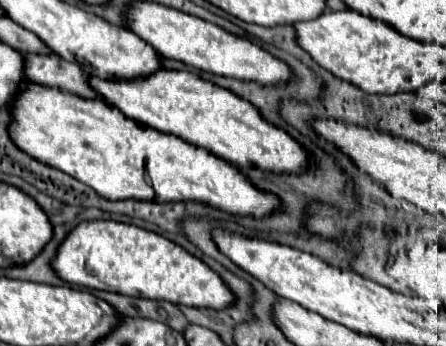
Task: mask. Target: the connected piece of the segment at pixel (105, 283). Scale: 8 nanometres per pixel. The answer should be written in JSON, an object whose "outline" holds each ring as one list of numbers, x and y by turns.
{"outline":[[82,221,78,227,74,227,62,245,58,247,54,259,52,259,52,271,70,285,82,285,88,289,98,291,116,291,130,297,143,297,152,300,168,301,174,305,186,305,186,307,212,307,218,309,220,305,230,305,234,301,234,295,226,287,226,283,200,259,184,251,180,245,164,239,162,235,156,235,152,231,116,223,116,221]]}

